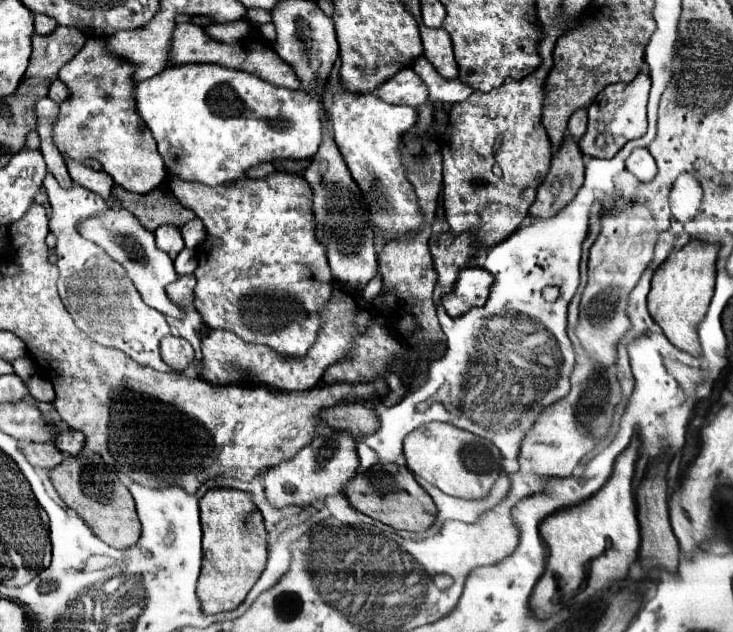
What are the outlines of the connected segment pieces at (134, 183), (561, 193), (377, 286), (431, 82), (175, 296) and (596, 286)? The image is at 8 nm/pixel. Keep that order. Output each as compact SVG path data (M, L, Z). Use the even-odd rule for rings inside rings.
M87 39L83 49L59 71L59 79L69 89L69 101L59 105L61 113L57 125L53 125L53 143L67 161L97 159L117 185L145 195L167 179L167 171L149 127L137 117L133 105L135 69L137 65L113 57L101 45L101 39Z
M565 137L561 149L551 161L551 169L543 185L537 189L531 217L545 219L557 215L583 185L583 155L571 137Z
M377 275L377 277L373 277L371 281L369 281L369 285L361 291L361 295L365 297L365 301L373 301L379 293L381 293L381 285L383 285L383 281L381 281L381 275Z
M419 57L417 61L413 61L411 67L429 87L429 101L459 103L459 101L465 101L473 93L473 89L469 85L461 83L459 79L453 79L453 81L443 79L425 57Z
M183 275L175 283L167 287L171 301L181 305L183 309L193 309L193 289L195 289L195 275Z
M623 203L601 215L601 231L589 253L589 281L581 299L577 337L583 349L603 367L611 367L617 357L619 339L631 329L627 317L627 299L641 273L653 259L657 243L657 225L649 207Z

